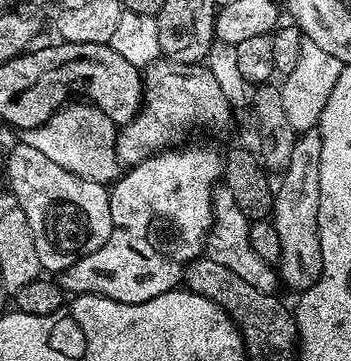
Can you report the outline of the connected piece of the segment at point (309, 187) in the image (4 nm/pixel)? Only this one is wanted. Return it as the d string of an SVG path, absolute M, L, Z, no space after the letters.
M317 129L299 133L292 144L292 160L288 168L281 171L282 183L274 190L272 221L280 235L280 256L276 263L278 276L283 287L301 292L312 288L320 280L322 253L320 232L316 224L316 208L320 198L320 136Z

